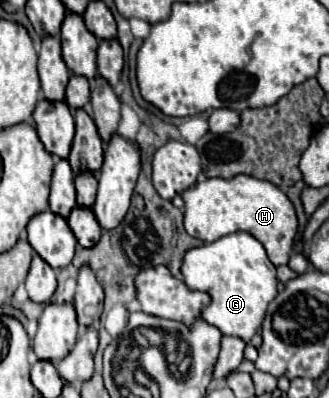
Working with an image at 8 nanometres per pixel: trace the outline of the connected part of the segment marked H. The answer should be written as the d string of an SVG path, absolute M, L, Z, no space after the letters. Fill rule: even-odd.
M236 175L232 179L214 177L198 181L194 187L186 189L182 193L182 199L186 205L184 229L188 231L188 235L212 243L224 235L246 231L264 245L268 259L276 267L288 263L298 221L290 199L274 183L250 175Z

